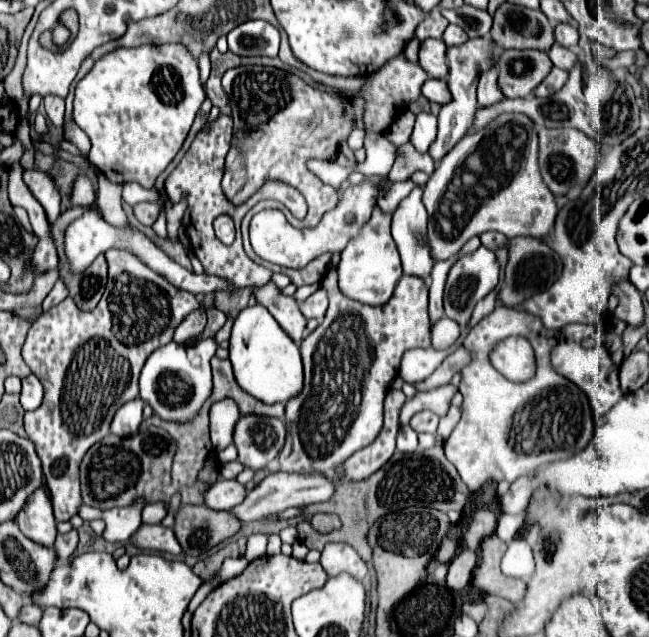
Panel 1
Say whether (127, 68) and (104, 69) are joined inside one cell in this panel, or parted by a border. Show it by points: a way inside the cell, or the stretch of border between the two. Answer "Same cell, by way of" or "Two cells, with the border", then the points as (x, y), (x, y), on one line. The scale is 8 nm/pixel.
Same cell, by way of (115, 66)

